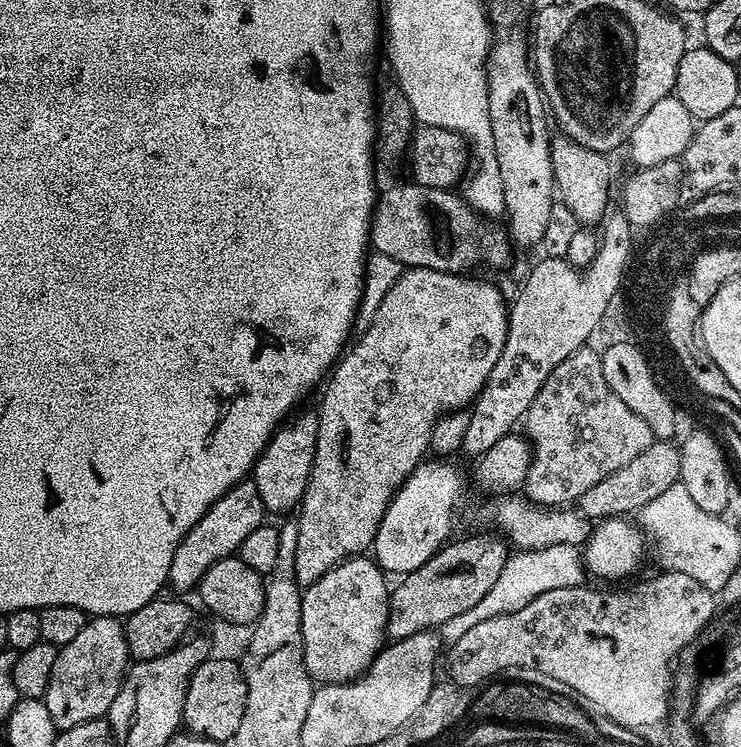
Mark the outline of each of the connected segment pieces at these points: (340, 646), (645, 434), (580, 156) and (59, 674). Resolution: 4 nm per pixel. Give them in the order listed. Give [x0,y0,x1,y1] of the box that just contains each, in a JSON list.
[[302,554,390,684],[522,346,654,506],[550,134,612,226],[44,616,129,729]]

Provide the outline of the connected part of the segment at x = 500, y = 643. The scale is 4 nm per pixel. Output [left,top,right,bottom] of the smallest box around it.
[447,570,718,728]

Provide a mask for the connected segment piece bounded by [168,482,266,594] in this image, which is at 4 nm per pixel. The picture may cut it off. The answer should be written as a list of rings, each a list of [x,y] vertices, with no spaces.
[[[251,482],[236,484],[229,492],[222,494],[218,502],[211,504],[198,518],[198,522],[178,542],[178,550],[174,550],[174,562],[170,562],[168,571],[168,584],[176,587],[180,594],[197,587],[200,579],[214,566],[214,562],[224,560],[227,556],[235,556],[239,553],[242,542],[252,531],[258,530],[266,522],[266,509],[262,498],[258,498],[258,490]]]

